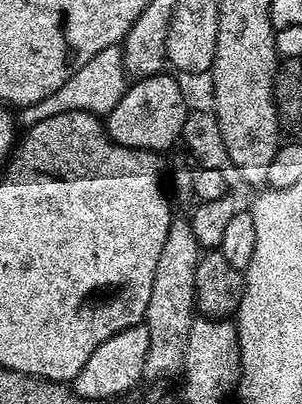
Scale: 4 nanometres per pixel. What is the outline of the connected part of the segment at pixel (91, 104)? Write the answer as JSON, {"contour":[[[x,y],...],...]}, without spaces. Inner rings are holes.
{"contour":[[[118,46],[101,49],[97,57],[85,61],[85,65],[78,67],[65,81],[65,85],[61,85],[61,89],[57,89],[40,103],[22,108],[18,112],[17,119],[20,124],[30,125],[45,121],[45,117],[57,117],[57,113],[69,113],[70,111],[90,111],[93,115],[103,117],[113,106],[111,91],[122,93],[127,90],[128,86],[129,76],[123,62],[122,50]]]}

